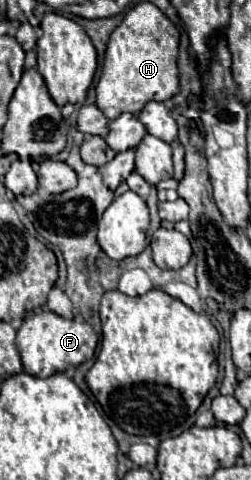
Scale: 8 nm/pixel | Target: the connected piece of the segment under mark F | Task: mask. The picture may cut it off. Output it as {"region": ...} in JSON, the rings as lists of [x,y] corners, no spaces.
{"region":[[[38,310],[32,316],[28,314],[16,334],[16,346],[22,356],[24,372],[46,378],[56,372],[64,372],[70,364],[78,366],[94,356],[98,344],[98,336],[92,326],[80,318],[62,318],[50,310]]]}

